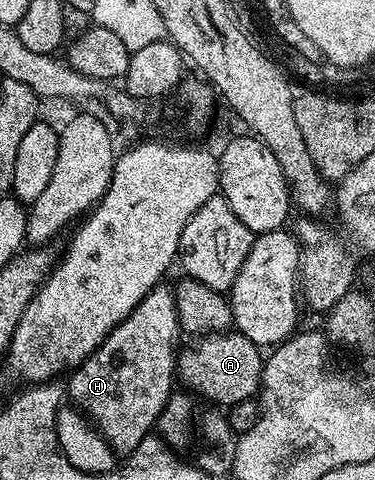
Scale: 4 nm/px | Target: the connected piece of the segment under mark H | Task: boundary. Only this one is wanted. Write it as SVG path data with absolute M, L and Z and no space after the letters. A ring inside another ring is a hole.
M158 286L68 377L67 396L91 421L118 457L128 458L156 429L157 419L175 392L177 339L183 336L172 287Z

